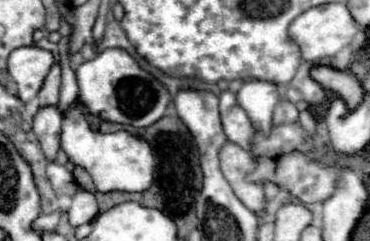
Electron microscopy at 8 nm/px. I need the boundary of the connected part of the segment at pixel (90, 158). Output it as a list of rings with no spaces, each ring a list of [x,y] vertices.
[[[72,106],[62,120],[62,148],[76,166],[82,166],[92,176],[98,192],[142,192],[152,182],[154,156],[150,146],[128,132],[94,132],[80,106]]]

